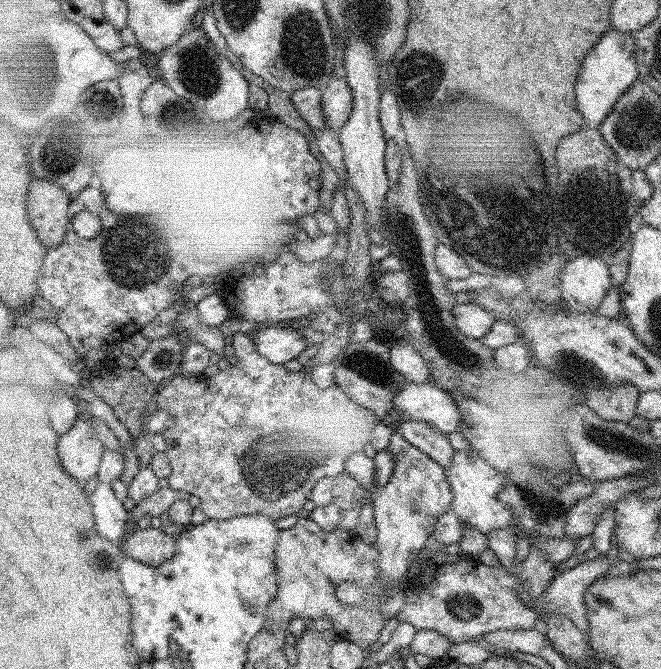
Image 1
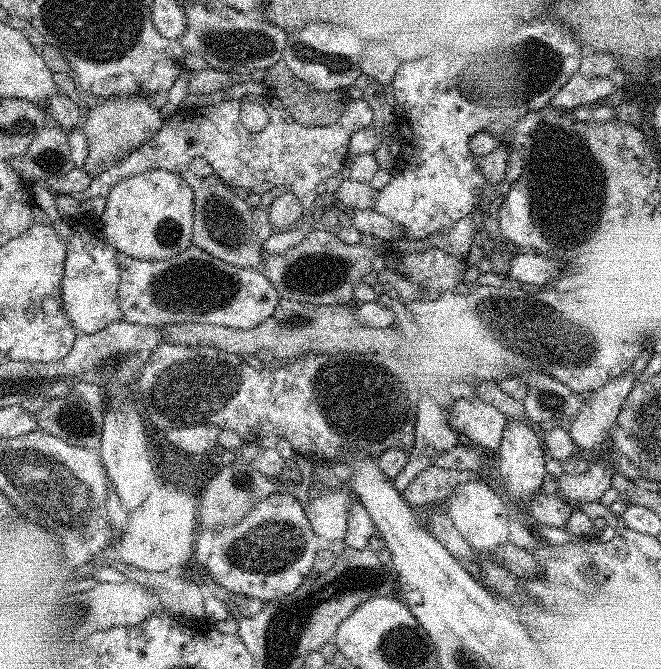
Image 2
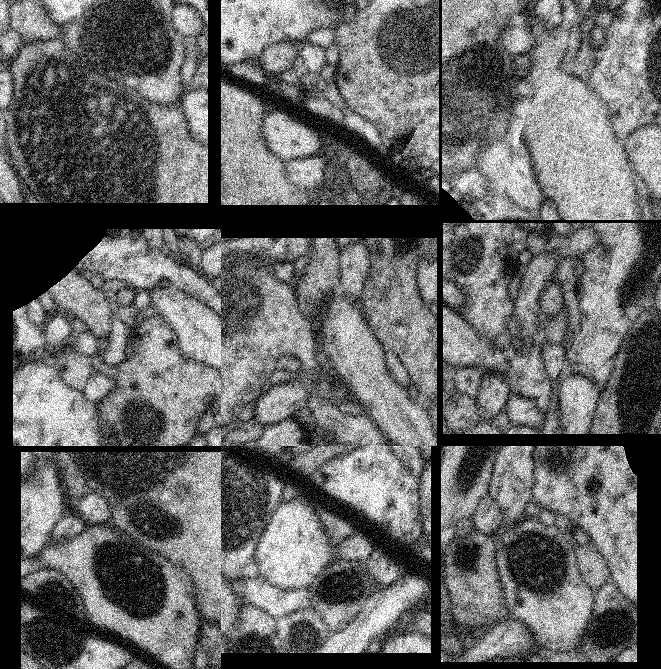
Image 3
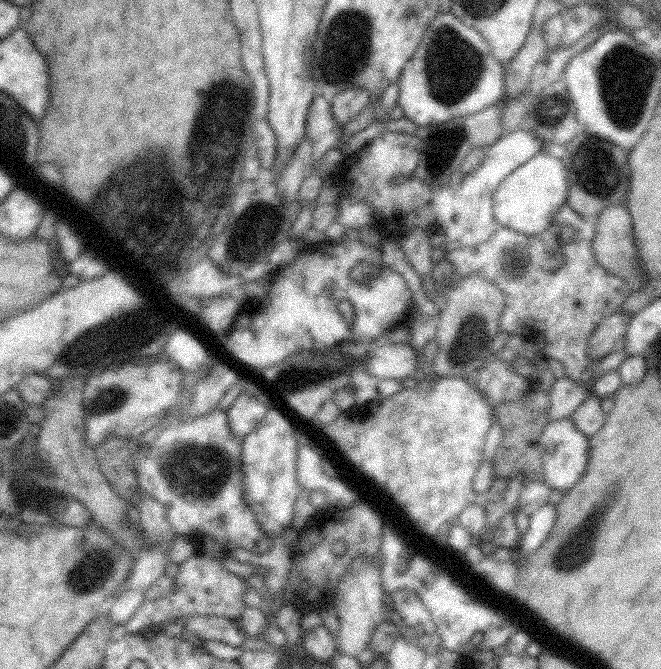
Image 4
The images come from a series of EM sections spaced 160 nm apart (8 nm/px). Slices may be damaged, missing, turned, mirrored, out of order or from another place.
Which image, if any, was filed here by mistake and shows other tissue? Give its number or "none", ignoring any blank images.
none

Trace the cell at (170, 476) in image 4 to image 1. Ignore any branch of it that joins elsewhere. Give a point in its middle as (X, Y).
(475, 482)

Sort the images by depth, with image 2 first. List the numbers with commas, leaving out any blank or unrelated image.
2, 3, 1, 4

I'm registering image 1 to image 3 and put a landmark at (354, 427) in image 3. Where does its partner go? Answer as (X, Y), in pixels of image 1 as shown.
(333, 268)

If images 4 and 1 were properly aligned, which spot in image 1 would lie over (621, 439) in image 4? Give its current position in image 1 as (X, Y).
(29, 427)

